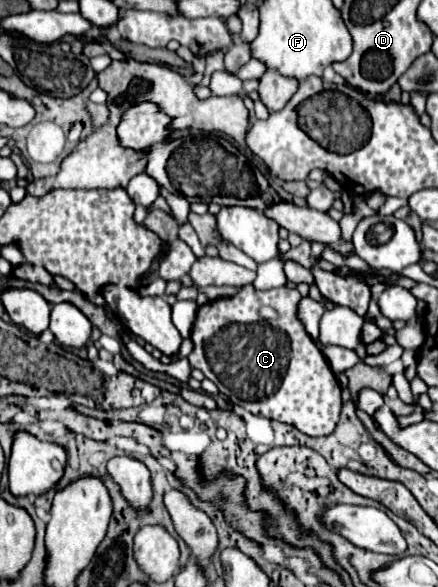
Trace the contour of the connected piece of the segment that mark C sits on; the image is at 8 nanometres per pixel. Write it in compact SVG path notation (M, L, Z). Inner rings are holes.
M244 285L232 297L208 301L198 309L194 319L190 335L194 349L188 355L188 361L192 367L200 369L212 383L216 383L218 391L234 405L244 407L252 415L282 421L294 425L306 435L320 437L334 431L342 407L342 397L340 385L326 357L304 331L302 323L296 319L296 303L300 301L300 297L302 295L298 293L298 289L288 285L270 291L258 291L254 285ZM264 307L270 307L274 311L270 319L264 319L260 315Z

